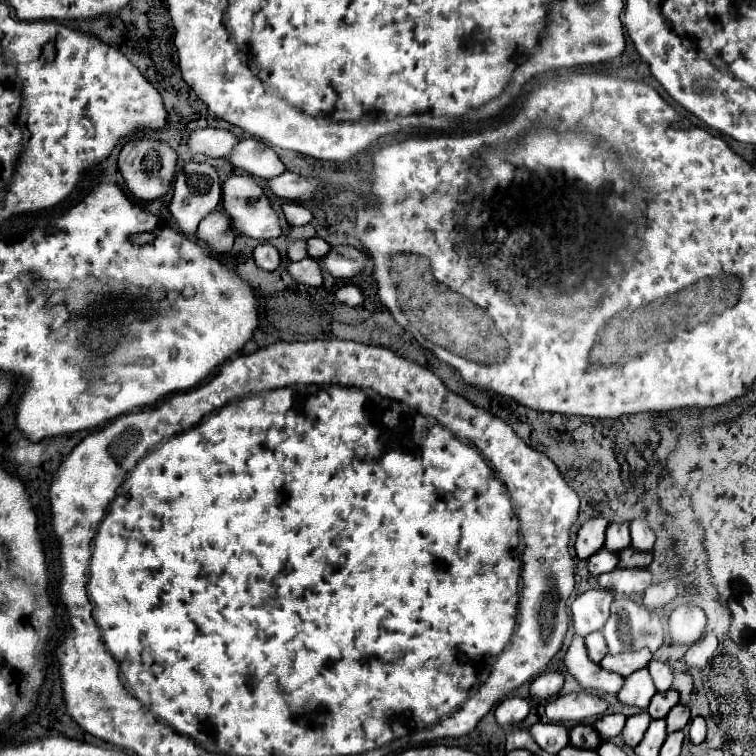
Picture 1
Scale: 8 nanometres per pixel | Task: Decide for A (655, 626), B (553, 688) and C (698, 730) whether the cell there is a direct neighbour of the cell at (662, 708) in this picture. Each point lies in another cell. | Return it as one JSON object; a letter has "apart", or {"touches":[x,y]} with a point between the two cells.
{"A":"apart","B":"apart","C":"apart"}

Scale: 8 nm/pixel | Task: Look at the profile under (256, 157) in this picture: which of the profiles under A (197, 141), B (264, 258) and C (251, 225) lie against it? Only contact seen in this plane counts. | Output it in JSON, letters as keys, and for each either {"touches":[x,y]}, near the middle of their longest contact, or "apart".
{"A":{"touches":[231,150]},"B":"apart","C":{"touches":[247,173]}}

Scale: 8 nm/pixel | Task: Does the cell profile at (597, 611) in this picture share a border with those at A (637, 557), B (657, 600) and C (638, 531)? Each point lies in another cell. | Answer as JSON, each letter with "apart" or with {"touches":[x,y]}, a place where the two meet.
{"A":"apart","B":"apart","C":"apart"}

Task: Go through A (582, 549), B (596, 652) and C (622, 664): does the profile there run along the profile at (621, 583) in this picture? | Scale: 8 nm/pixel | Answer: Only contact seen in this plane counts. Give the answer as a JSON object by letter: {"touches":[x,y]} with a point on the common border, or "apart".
{"A":"apart","B":"apart","C":"apart"}

